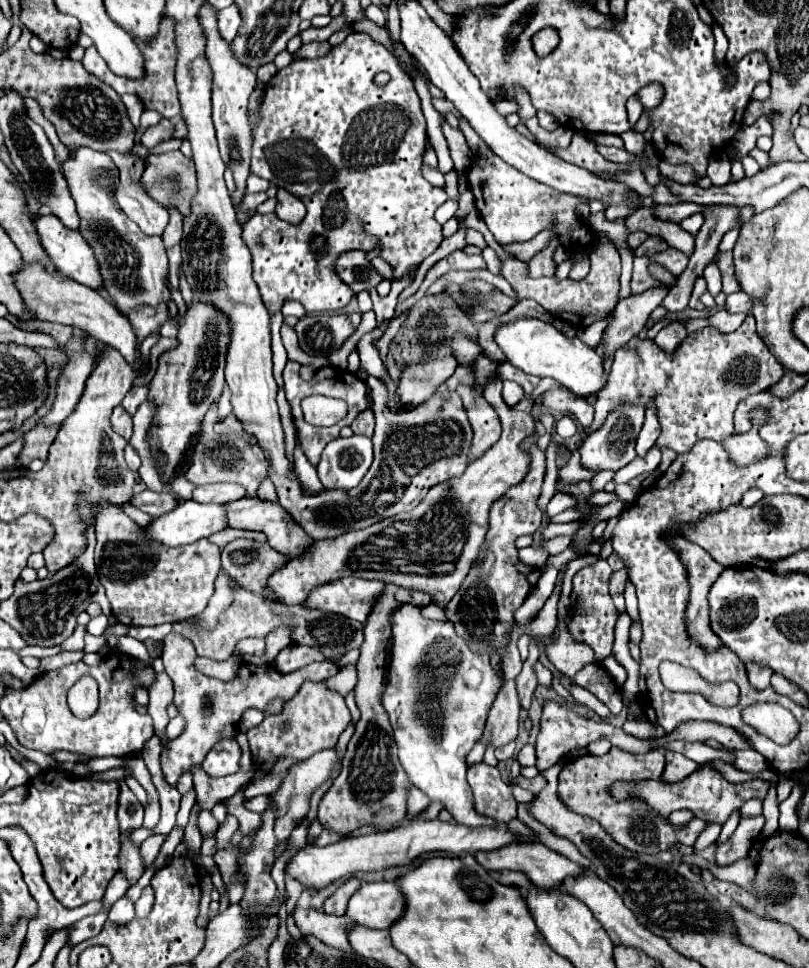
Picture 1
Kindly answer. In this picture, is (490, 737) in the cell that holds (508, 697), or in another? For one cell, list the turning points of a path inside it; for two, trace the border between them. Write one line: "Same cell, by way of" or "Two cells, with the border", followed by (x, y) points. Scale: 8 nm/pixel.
Same cell, by way of (503, 718)

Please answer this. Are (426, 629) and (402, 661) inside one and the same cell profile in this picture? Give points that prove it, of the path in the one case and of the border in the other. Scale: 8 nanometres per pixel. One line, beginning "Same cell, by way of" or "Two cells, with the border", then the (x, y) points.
Same cell, by way of (419, 643)

